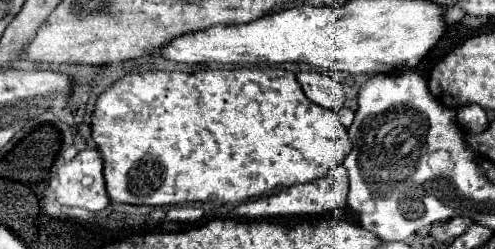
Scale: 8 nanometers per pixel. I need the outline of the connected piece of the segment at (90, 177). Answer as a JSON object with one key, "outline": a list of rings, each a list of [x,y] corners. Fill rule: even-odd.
{"outline":[[[83,150],[59,168],[57,200],[63,206],[79,206],[101,212],[111,202],[105,190],[103,160],[97,150]]]}

